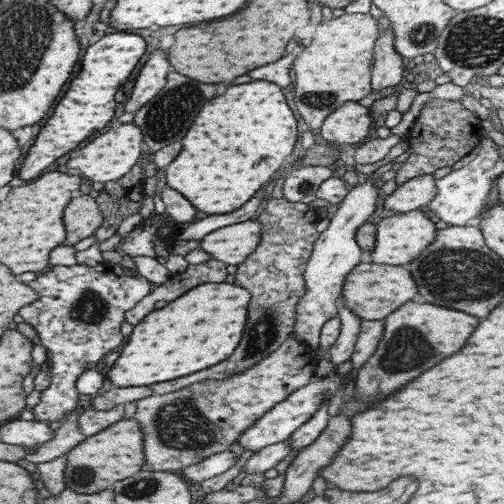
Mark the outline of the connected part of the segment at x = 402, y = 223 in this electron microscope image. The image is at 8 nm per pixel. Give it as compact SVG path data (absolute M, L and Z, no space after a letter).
M424 209L412 210L404 214L386 213L376 222L376 242L371 251L372 263L406 266L422 254L436 238L436 226Z

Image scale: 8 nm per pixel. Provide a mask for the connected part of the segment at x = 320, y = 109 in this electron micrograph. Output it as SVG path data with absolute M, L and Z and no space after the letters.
M344 13L316 28L314 40L296 58L296 94L304 96L304 120L310 130L322 127L324 119L340 105L348 101L358 102L373 90L370 66L378 36L378 20L370 13Z

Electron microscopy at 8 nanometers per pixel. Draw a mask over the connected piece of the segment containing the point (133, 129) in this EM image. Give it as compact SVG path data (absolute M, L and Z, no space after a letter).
M136 124L119 126L118 130L104 133L100 135L100 138L95 138L86 148L82 148L80 156L70 160L70 168L82 170L82 174L86 174L94 182L104 182L109 185L132 172L135 166L146 156L145 136L142 128Z

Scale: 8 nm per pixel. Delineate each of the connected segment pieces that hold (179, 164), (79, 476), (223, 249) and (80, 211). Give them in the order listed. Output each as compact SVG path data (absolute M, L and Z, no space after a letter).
M266 80L232 86L228 94L210 100L210 104L206 104L198 116L194 128L184 140L182 156L178 156L178 160L168 170L167 180L170 182L167 184L186 194L202 212L214 215L234 212L250 202L294 154L298 134L298 118L290 108L282 86Z
M124 419L103 430L99 435L88 437L68 454L68 488L84 494L96 494L108 490L112 484L143 472L147 463L147 436L139 420Z
M250 220L244 224L234 224L234 226L226 226L212 234L209 234L202 240L201 248L212 254L212 258L224 260L228 264L240 264L251 259L256 253L256 249L263 242L264 226L258 220Z
M82 196L72 202L72 208L66 212L68 224L68 246L78 244L84 238L95 236L103 228L106 215L100 208L99 200L94 196Z

